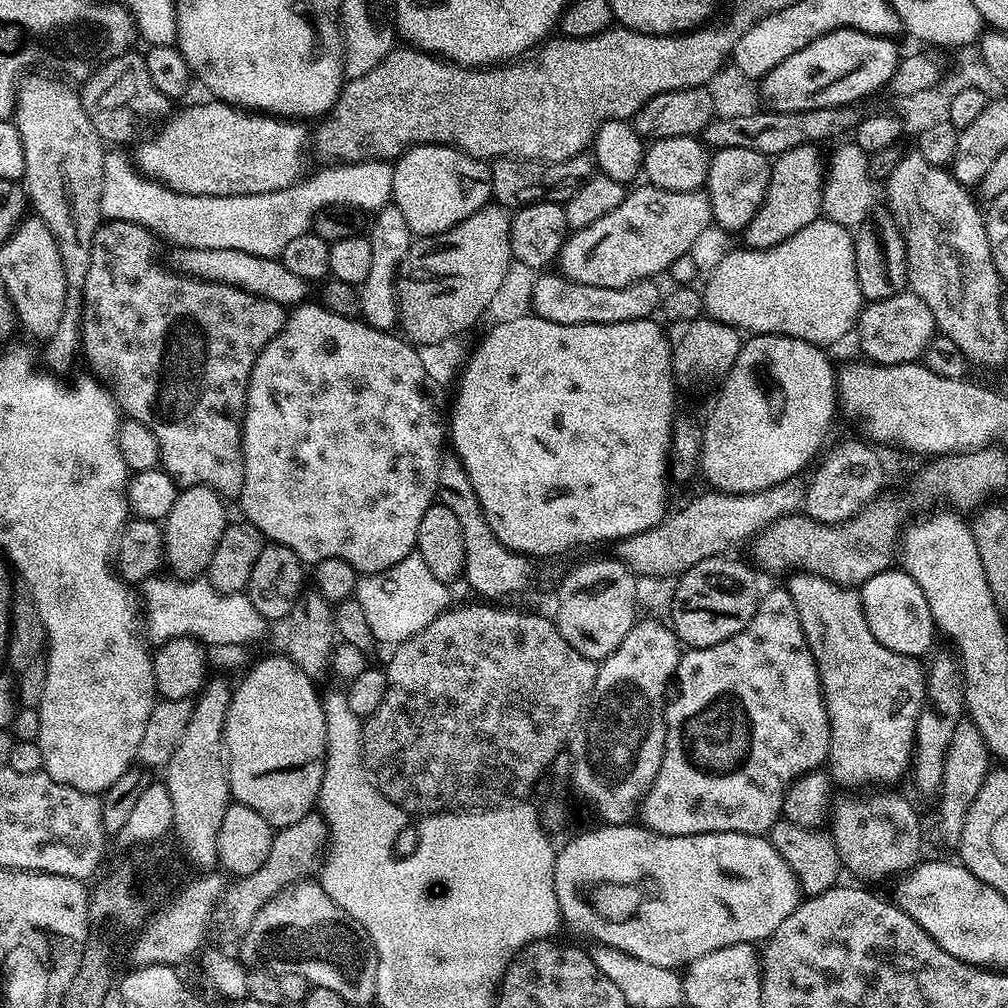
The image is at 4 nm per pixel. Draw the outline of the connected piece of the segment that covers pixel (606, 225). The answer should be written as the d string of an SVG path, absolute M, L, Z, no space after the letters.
M645 183L643 187L633 187L625 195L623 202L614 210L610 210L610 214L598 218L598 222L590 226L575 229L569 235L558 257L558 265L560 264L561 268L559 271L564 279L582 286L621 288L636 280L659 277L659 272L660 275L667 273L674 258L682 258L693 251L692 247L699 242L700 235L707 230L708 224L710 228L713 223L707 191L675 192L656 188L650 183Z

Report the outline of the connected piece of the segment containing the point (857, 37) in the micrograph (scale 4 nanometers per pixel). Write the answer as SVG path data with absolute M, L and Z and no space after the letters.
M839 28L834 30L830 34L822 34L822 38L814 38L814 42L810 42L810 46L802 46L802 50L798 50L798 54L790 54L790 58L786 58L774 68L774 70L765 74L758 84L758 92L764 95L764 100L769 109L773 112L801 112L802 110L818 110L822 106L842 106L843 104L854 104L863 101L863 96L868 96L871 92L876 92L880 87L891 85L892 75L894 70L900 64L900 58L902 55L901 49L896 49L895 39L887 36L875 36L874 34L866 34L865 32L859 32L853 28Z

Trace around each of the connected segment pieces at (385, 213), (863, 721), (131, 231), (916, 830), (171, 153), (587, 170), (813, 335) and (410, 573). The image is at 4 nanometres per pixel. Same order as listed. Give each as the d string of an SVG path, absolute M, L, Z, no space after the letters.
M394 206L381 208L371 220L372 232L367 233L367 238L374 258L370 265L370 274L366 274L366 282L358 285L360 316L365 324L375 328L377 332L391 333L397 327L400 318L400 304L396 300L396 278L400 274L404 259L408 256L414 237L406 226L406 218L402 218L402 210Z
M801 570L793 571L788 578L786 587L794 598L824 692L830 725L827 771L837 785L870 780L891 785L891 780L909 771L913 759L916 720L926 707L925 669L920 669L917 657L886 650L870 634L855 587L835 584L824 576Z
M109 220L101 223L94 234L92 253L90 254L90 274L86 274L84 287L84 317L80 319L80 343L82 356L88 359L93 368L95 379L103 382L114 393L117 405L127 419L142 422L146 430L158 438L160 447L160 463L164 471L169 472L181 489L194 486L212 488L219 496L225 498L239 497L242 482L246 478L244 469L244 407L248 397L248 379L256 361L256 353L261 352L275 336L284 329L286 308L283 304L275 304L261 296L238 290L234 286L226 286L210 280L197 280L194 276L171 272L164 268L162 261L156 257L156 251L162 247L161 241L148 228L138 226L134 222L118 222Z
M880 790L884 792L876 792L874 794L846 794L844 796L837 795L832 802L830 808L830 819L828 822L828 831L832 835L832 841L835 844L835 849L838 850L838 856L841 865L848 871L848 869L858 875L858 876L888 876L894 874L893 876L903 874L907 872L912 867L915 867L921 861L922 855L920 852L922 850L922 826L920 824L920 818L912 806L911 802L906 800L904 797L894 793L888 792L892 790Z
M215 98L209 101L209 104L196 104L193 108L182 109L180 113L177 111L159 129L160 137L153 144L139 145L141 148L138 162L147 175L161 184L168 185L175 192L199 196L266 194L289 188L305 175L304 151L310 148L310 132L300 125L303 123L292 118L257 114L255 111L237 108Z
M588 154L563 160L560 164L496 158L491 161L490 167L492 169L492 200L508 210L522 208L525 204L537 204L539 200L567 202L579 190L580 185L592 179L594 175L594 160Z
M817 218L777 247L734 250L719 260L702 287L705 313L708 318L742 332L794 337L812 345L830 348L830 345L855 331L864 305L861 287L858 286L853 242L849 229L833 220Z
M413 554L386 570L361 575L356 582L354 599L366 614L366 626L370 626L373 641L380 643L381 640L384 644L395 646L418 634L430 626L434 618L448 611L448 591L449 585L434 578L434 573L426 567L426 562L422 562L420 555Z

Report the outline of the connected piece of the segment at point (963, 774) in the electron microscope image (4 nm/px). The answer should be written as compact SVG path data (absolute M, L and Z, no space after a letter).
M961 720L957 724L947 748L943 766L943 780L938 791L940 804L934 820L936 832L941 842L952 846L952 848L959 845L966 812L968 812L970 804L974 802L974 798L977 797L978 791L981 790L982 782L988 776L990 771L988 760L990 761L990 753L977 728L969 720Z

